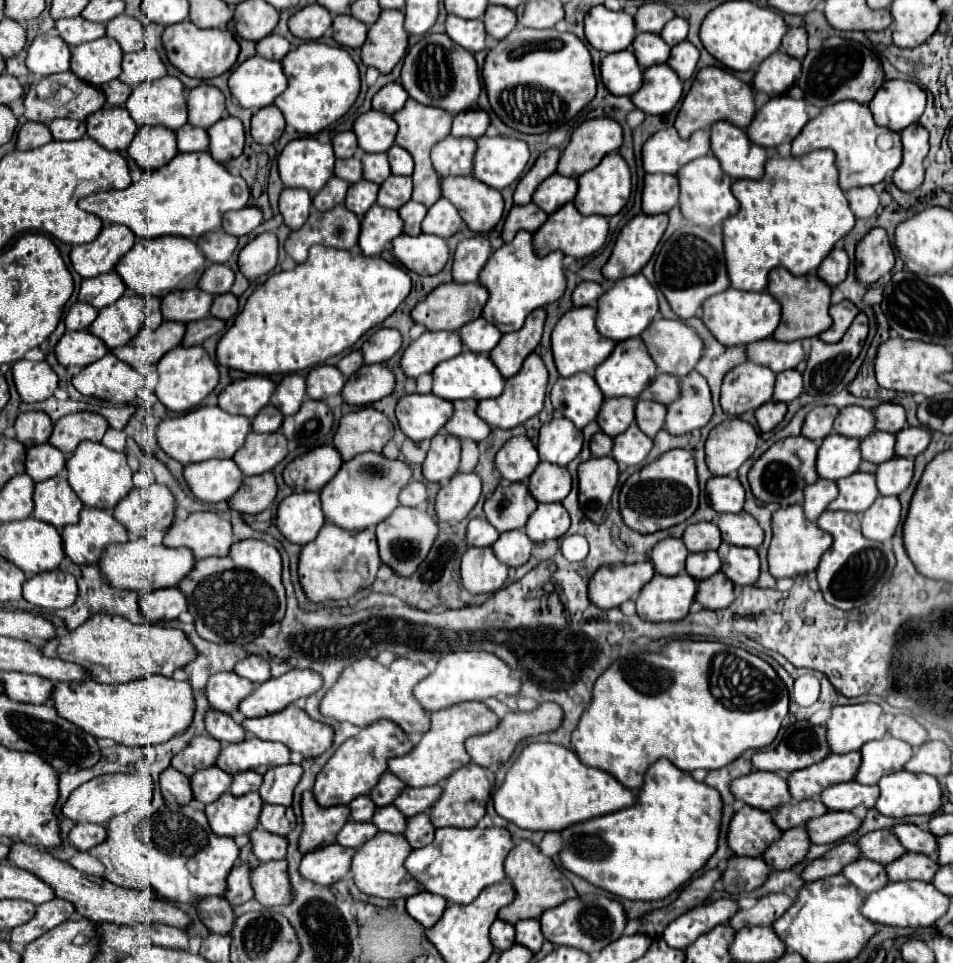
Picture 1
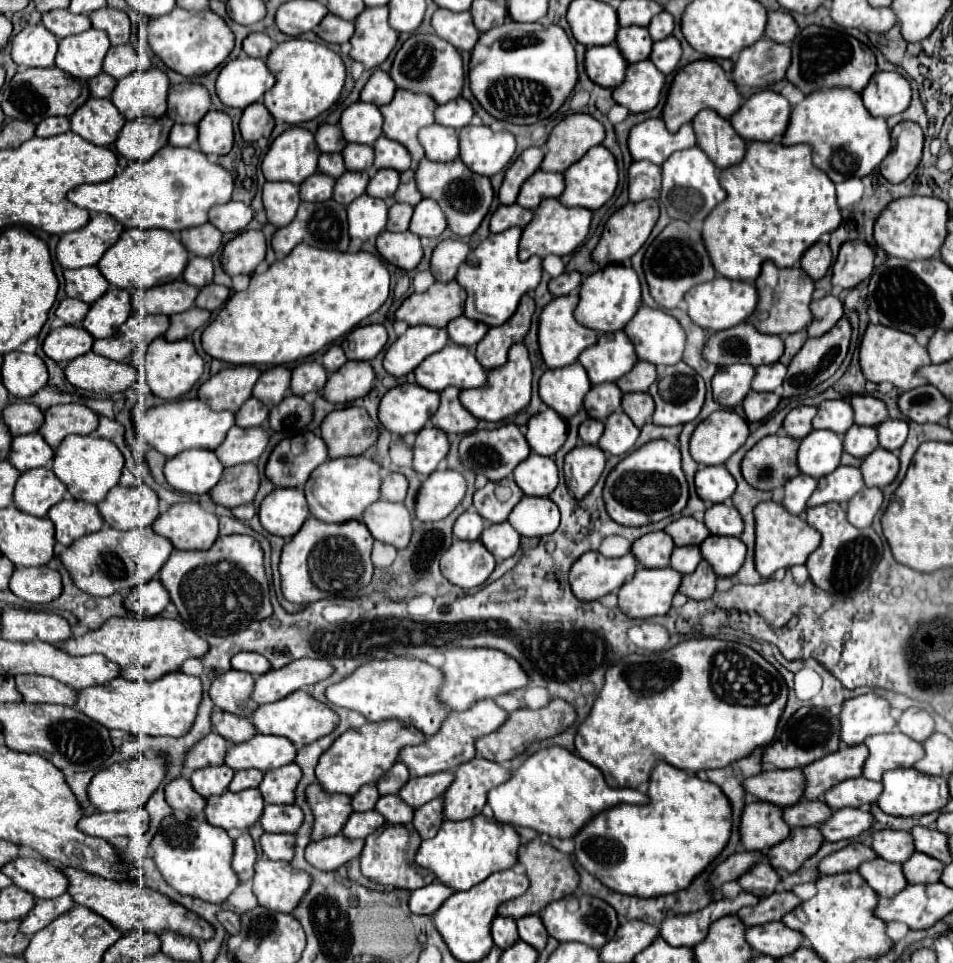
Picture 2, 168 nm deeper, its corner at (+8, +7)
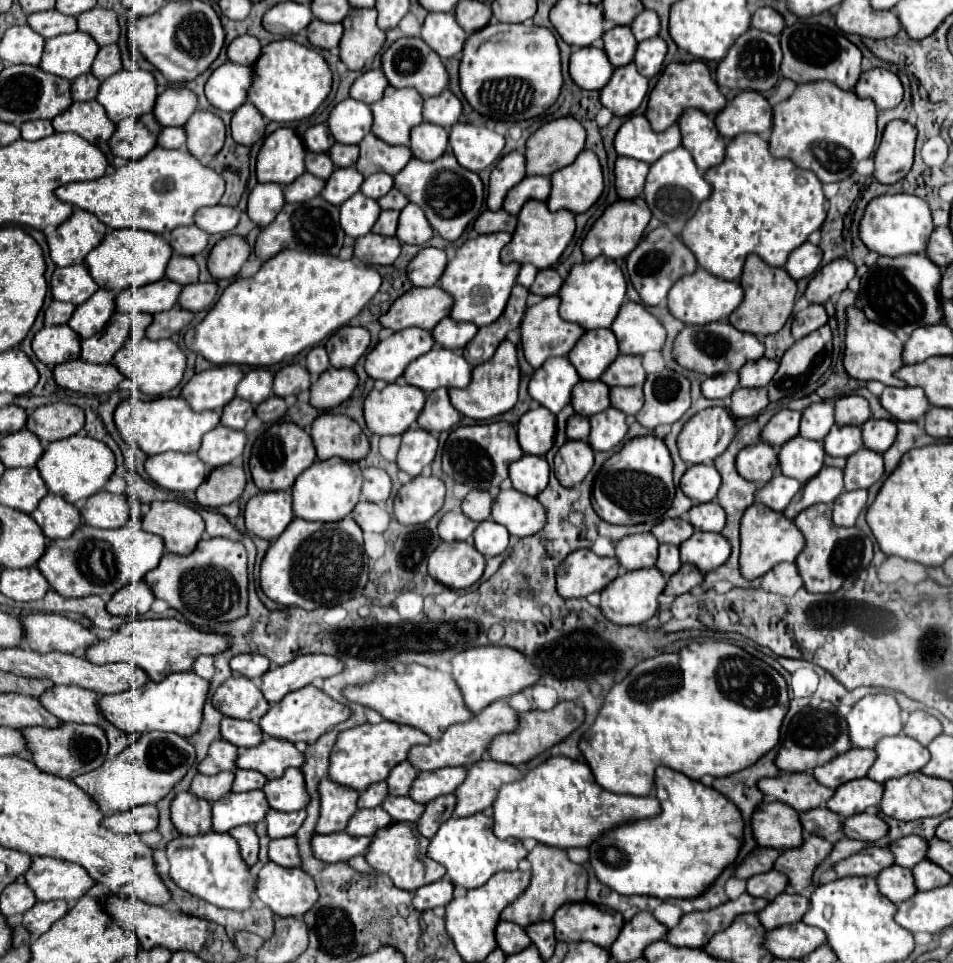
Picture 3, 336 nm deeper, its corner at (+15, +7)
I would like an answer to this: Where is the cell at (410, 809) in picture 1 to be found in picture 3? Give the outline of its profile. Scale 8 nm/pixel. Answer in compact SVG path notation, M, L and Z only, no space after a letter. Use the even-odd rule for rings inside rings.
M440 768L434 772L420 772L412 784L410 798L416 802L430 802L432 798L452 794L466 778L466 768Z

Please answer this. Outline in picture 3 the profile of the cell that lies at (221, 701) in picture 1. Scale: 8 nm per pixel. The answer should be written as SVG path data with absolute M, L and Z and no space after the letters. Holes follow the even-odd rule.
M246 676L228 678L214 694L212 704L230 718L250 720L259 723L260 718L268 712L268 702L260 694L260 686Z

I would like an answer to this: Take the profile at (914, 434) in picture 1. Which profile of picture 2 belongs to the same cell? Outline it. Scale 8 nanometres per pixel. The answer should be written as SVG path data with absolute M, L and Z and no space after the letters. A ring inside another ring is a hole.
M887 418L879 428L879 444L881 448L887 448L887 450L899 450L905 440L907 440L907 434L909 434L909 424L905 420L893 420L893 418Z

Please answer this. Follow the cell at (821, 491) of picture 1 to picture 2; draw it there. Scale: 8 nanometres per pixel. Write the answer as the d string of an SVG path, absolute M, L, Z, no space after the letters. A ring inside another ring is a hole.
M799 474L799 476L791 478L791 482L787 482L787 486L785 486L783 506L791 514L801 514L807 508L807 500L811 498L815 488L817 488L817 480L813 476Z

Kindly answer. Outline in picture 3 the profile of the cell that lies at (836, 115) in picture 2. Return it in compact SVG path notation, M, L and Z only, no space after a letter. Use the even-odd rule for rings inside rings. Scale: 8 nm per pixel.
M832 82L798 84L790 98L774 106L770 152L776 158L790 158L796 166L812 170L824 184L840 182L856 170L860 160L874 152L876 112L876 104L870 98L858 98L852 90L840 90Z

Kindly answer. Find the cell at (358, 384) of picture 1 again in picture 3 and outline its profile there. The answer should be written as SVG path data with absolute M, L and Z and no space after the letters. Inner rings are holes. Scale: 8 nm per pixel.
M328 368L320 378L310 386L310 404L318 410L330 410L350 398L358 384L354 370Z

